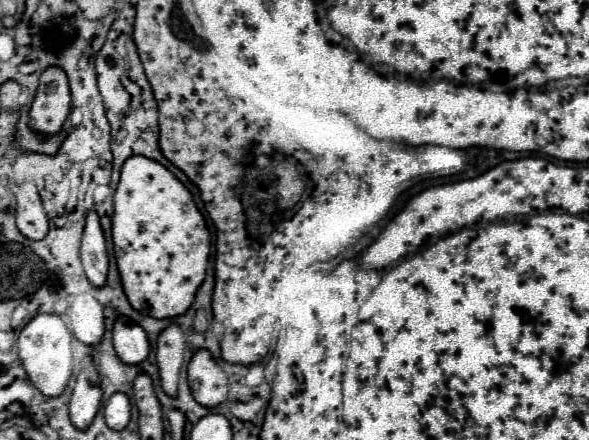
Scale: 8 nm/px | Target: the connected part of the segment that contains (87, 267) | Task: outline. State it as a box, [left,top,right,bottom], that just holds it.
[80,212,108,288]

